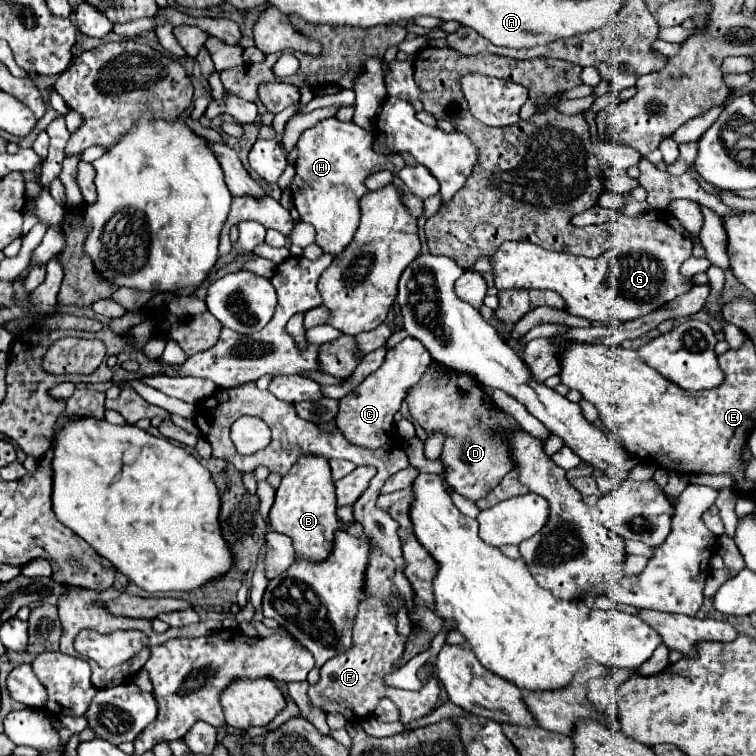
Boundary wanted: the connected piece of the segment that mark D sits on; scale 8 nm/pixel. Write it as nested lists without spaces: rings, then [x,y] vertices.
[[[428,367],[424,377],[408,389],[404,401],[408,403],[412,419],[416,419],[426,433],[440,431],[446,435],[440,459],[446,465],[444,481],[456,493],[470,501],[478,501],[514,469],[516,463],[510,453],[508,437],[510,433],[520,431],[520,425],[516,425],[500,407],[492,405],[492,399],[472,375],[460,371],[446,371],[442,375]]]

